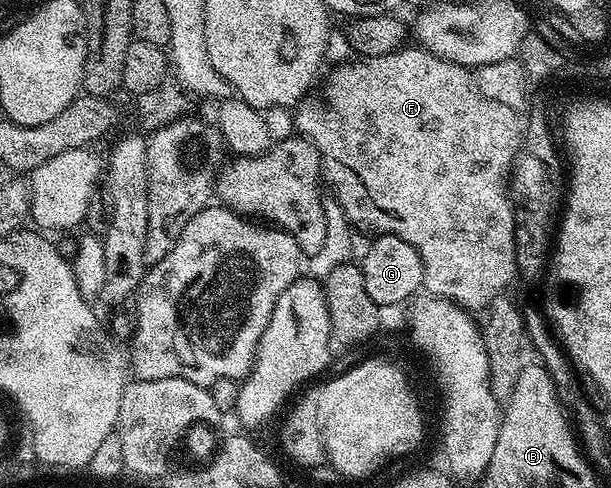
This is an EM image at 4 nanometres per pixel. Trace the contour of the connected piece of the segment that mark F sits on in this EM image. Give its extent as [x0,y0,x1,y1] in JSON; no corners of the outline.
[295,47,516,311]

